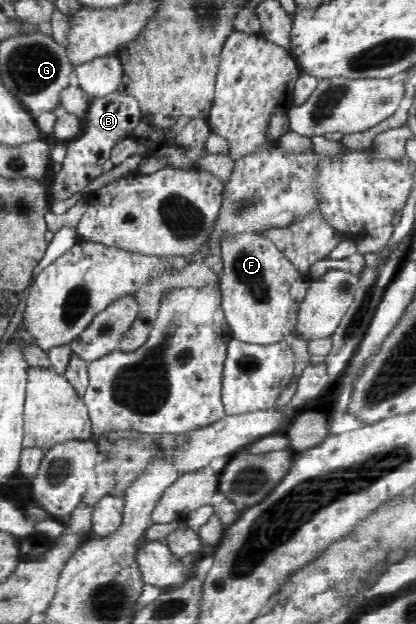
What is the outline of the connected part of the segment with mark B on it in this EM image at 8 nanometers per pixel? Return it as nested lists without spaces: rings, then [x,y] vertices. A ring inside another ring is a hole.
[[[121,90],[102,98],[94,98],[90,103],[86,116],[82,118],[81,132],[72,141],[66,143],[67,152],[62,169],[51,175],[50,186],[48,186],[51,200],[66,200],[80,190],[84,190],[96,176],[101,175],[104,162],[110,160],[112,148],[124,138],[131,137],[132,130],[142,118],[138,99]]]

